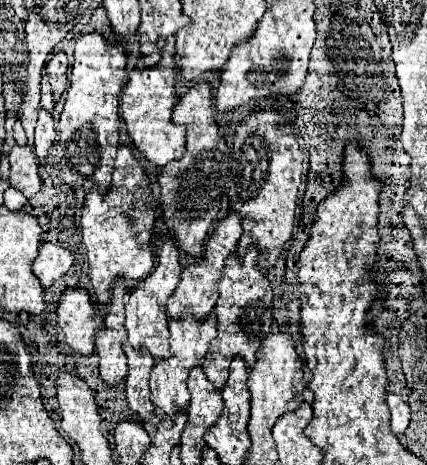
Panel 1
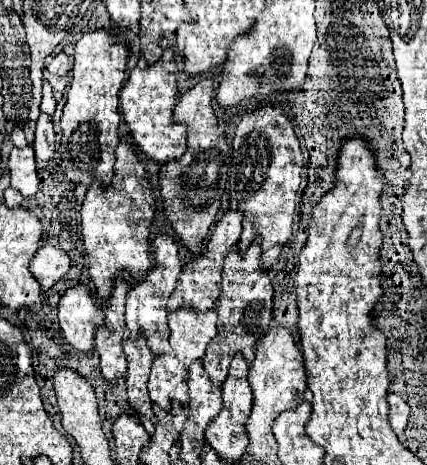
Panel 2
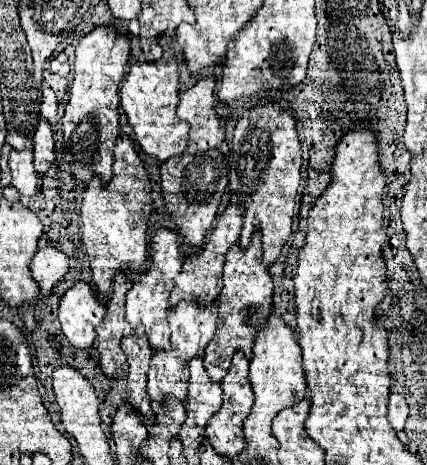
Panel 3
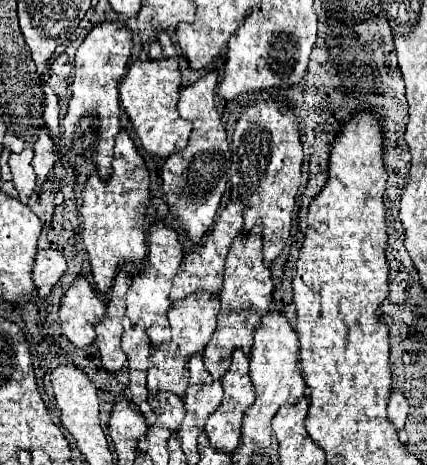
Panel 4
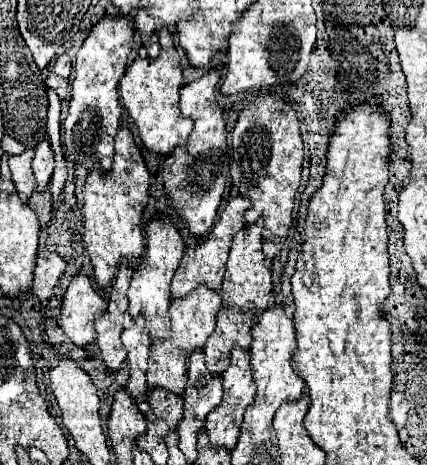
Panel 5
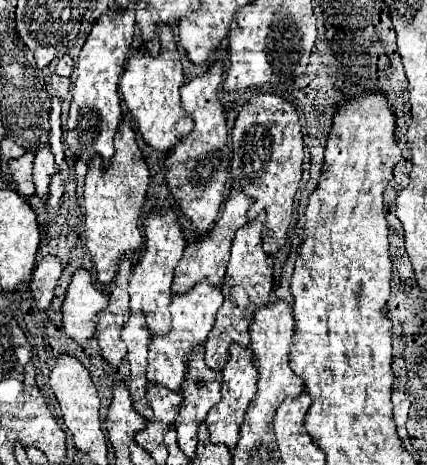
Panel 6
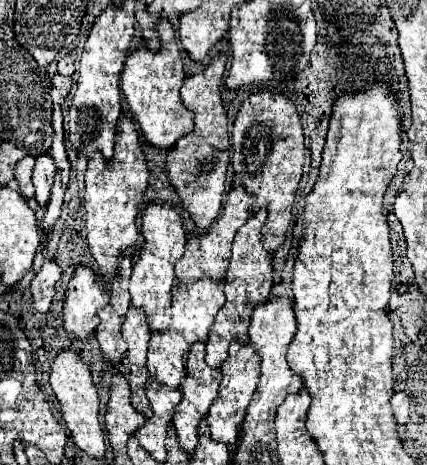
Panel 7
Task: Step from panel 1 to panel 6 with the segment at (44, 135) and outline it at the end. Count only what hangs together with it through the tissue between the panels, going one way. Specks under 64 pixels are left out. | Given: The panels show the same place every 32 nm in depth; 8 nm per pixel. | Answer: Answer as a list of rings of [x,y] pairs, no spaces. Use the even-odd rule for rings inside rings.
[[[40,148],[36,152],[36,158],[34,158],[34,184],[36,184],[36,194],[38,196],[46,196],[48,194],[48,186],[50,186],[50,180],[56,172],[56,164],[54,164],[54,154],[50,152],[50,148]]]

